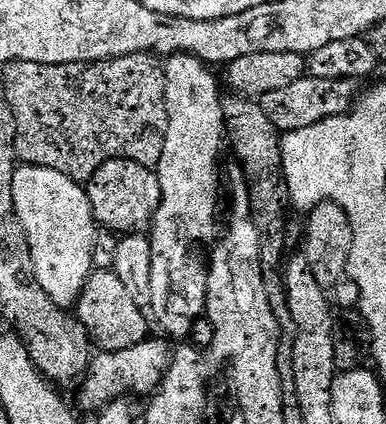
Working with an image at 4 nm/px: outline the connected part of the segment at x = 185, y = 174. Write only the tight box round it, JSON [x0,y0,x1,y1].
[148,52,226,336]

